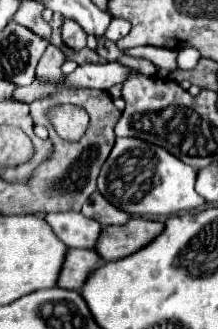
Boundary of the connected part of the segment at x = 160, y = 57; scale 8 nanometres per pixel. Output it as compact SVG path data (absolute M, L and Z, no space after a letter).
M134 47L134 49L126 49L126 55L138 55L138 57L146 57L150 59L156 67L164 67L164 69L176 69L176 51L170 49L160 49L160 47Z

